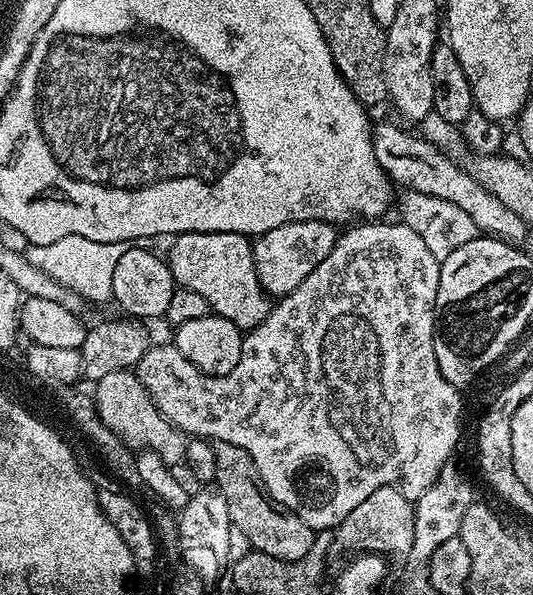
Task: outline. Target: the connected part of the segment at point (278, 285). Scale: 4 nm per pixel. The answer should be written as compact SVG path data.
M292 221L288 225L279 225L276 229L268 229L268 233L257 236L253 240L256 273L260 277L260 285L271 297L281 297L292 293L328 253L338 241L340 231L333 223L324 221Z

